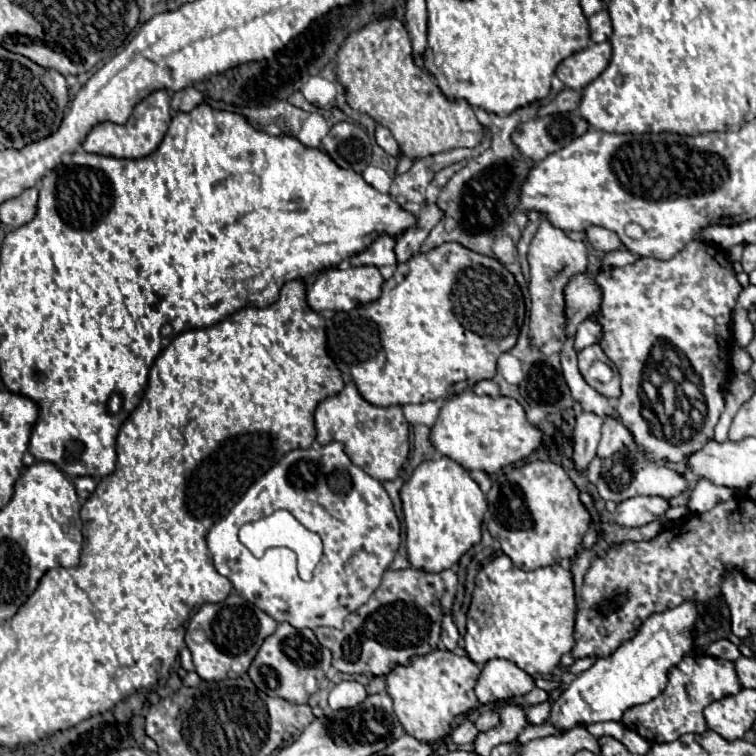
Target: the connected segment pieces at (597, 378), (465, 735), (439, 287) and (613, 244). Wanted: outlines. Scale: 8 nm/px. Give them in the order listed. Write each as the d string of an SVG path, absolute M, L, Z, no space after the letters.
M591 344L579 352L579 370L589 386L593 386L605 398L619 398L619 372L613 362L605 356L599 344Z
M467 720L467 722L463 722L463 726L459 726L459 728L455 728L451 732L451 742L455 742L455 744L471 744L477 734L479 732L475 730L475 724L471 720Z
M445 242L425 254L415 254L411 256L407 262L399 264L395 274L385 280L383 284L383 294L369 302L369 304L359 304L357 308L353 308L353 312L337 312L335 318L331 316L331 320L327 322L327 352L331 356L331 360L335 362L335 366L341 370L341 374L347 374L355 384L357 390L361 392L361 396L365 400L369 400L375 406L403 406L403 404L421 404L421 402L429 402L429 400L439 400L439 398L447 398L449 390L453 384L457 382L463 383L463 390L469 388L479 382L479 380L487 380L495 376L495 364L501 352L509 352L515 342L517 342L517 334L519 328L523 324L525 318L525 304L523 304L523 294L513 278L513 274L495 258L477 254L457 242Z
M589 226L585 230L587 234L587 240L589 244L595 248L595 250L601 250L601 252L611 252L611 250L619 250L621 248L621 240L615 232L607 230L607 228L601 228L601 226Z

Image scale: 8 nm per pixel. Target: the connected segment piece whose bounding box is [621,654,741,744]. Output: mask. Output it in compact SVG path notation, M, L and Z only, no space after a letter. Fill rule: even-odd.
M685 656L677 666L673 666L667 674L667 686L665 690L653 698L647 704L633 706L623 714L623 726L627 730L637 732L647 742L673 742L675 738L695 732L701 734L707 730L703 710L713 700L721 700L723 696L737 694L741 690L741 684L735 674L735 666L729 660L713 658L713 656Z

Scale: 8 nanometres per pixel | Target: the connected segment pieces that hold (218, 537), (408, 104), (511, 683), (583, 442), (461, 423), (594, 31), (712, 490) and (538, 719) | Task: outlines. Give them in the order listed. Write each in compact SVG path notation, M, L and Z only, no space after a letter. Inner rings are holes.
M331 442L325 446L313 444L307 450L299 448L287 452L271 470L267 470L245 492L245 496L225 518L221 518L217 524L211 526L207 534L207 544L213 554L217 572L229 578L235 590L245 600L255 604L259 610L263 610L277 622L287 622L293 628L311 628L311 630L319 626L343 628L345 616L363 606L369 600L369 596L379 588L381 576L393 562L393 556L401 544L401 526L383 484L371 478L359 466L355 466L351 458L345 454L341 442ZM281 508L289 510L301 524L305 524L309 530L319 532L323 538L325 552L311 582L303 582L299 578L297 556L289 548L271 548L261 558L255 558L237 538L237 532L243 524L259 520Z
M387 14L383 18L377 18L363 28L351 32L343 44L337 50L335 58L335 74L341 86L345 88L347 104L353 110L359 110L363 114L369 114L377 124L391 130L395 140L399 142L401 154L409 158L425 158L433 156L451 148L473 148L483 138L483 126L477 122L473 108L465 100L449 100L433 80L429 72L419 68L411 54L411 40L409 34L399 18L393 14Z
M503 658L489 660L475 684L475 696L481 704L497 702L499 698L511 698L515 694L527 694L533 688L533 678L519 670L513 662Z
M583 412L581 416L577 416L573 460L575 460L577 470L581 470L581 472L585 472L587 464L597 454L597 444L601 438L601 426L603 426L603 418L597 414Z
M465 390L445 400L431 428L429 440L435 450L459 462L465 470L483 470L487 474L495 474L503 466L527 458L533 450L537 450L541 446L543 432L527 424L525 410L517 400L505 396L477 396L475 392Z
M601 10L589 18L589 30L593 42L605 42L611 36L611 18L607 10Z
M701 478L697 482L697 486L691 490L689 508L691 508L691 512L707 512L715 504L731 500L731 498L733 498L733 490L727 490L725 486L715 486Z
M549 700L541 702L541 704L535 704L535 706L531 706L527 710L527 718L531 718L531 724L543 724L547 714L549 714L549 710L551 710L551 702Z

